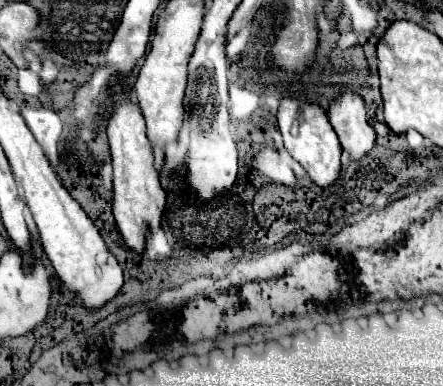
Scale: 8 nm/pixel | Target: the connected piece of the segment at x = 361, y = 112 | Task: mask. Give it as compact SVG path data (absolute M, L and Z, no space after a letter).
M341 92L329 104L329 122L339 136L343 150L359 160L375 146L375 130L367 122L365 102L361 94L355 92Z

